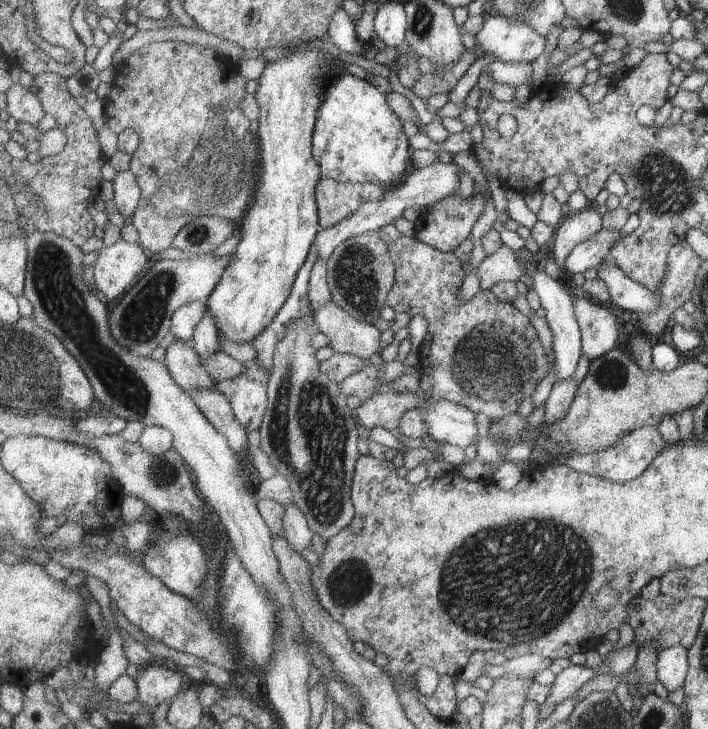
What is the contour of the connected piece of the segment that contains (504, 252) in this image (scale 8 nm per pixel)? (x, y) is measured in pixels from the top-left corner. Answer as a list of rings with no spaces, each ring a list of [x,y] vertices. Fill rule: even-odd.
[[[501,245],[492,255],[486,256],[478,267],[478,274],[481,280],[481,288],[489,289],[497,282],[511,280],[519,282],[525,274],[522,262],[514,257],[513,250],[509,246]]]

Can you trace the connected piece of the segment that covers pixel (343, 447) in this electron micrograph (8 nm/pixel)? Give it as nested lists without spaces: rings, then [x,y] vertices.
[[[303,315],[287,327],[285,336],[277,343],[270,372],[268,409],[259,432],[260,450],[267,454],[267,459],[277,472],[289,479],[291,490],[294,492],[294,502],[305,513],[311,530],[326,542],[347,529],[356,517],[356,507],[352,501],[352,484],[361,452],[357,448],[359,422],[354,410],[347,404],[348,396],[338,382],[321,370],[320,361],[315,356],[315,324],[313,315]]]

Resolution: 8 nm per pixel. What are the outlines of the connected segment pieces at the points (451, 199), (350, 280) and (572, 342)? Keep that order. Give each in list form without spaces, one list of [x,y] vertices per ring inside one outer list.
[[[475,189],[474,193],[469,197],[455,193],[442,198],[434,205],[424,208],[424,213],[416,220],[414,236],[422,243],[428,244],[441,252],[448,253],[457,248],[461,242],[465,242],[471,236],[471,230],[475,226],[475,222],[479,220],[479,216],[485,212],[485,206],[490,198],[487,198],[479,189]]]
[[[369,231],[342,242],[328,258],[328,279],[333,293],[332,300],[338,302],[357,320],[375,322],[385,308],[389,293],[396,284],[396,264],[393,262],[388,244],[379,231]]]
[[[538,261],[538,263],[539,263],[539,268],[533,276],[532,289],[535,290],[536,294],[539,296],[539,298],[541,300],[541,306],[546,311],[546,315],[544,316],[544,318],[546,319],[546,322],[548,323],[548,326],[552,332],[552,336],[553,336],[552,353],[554,354],[554,367],[553,368],[554,368],[554,372],[555,372],[555,376],[556,376],[555,383],[557,383],[559,381],[562,381],[563,379],[571,378],[573,376],[573,374],[575,374],[575,370],[577,370],[577,364],[579,364],[579,360],[581,360],[581,354],[582,354],[582,328],[580,327],[579,321],[577,320],[577,317],[576,317],[575,307],[573,305],[573,298],[571,298],[571,294],[569,294],[569,292],[567,292],[567,288],[565,288],[565,286],[562,286],[557,281],[557,278],[552,278],[551,276],[549,276],[549,274],[545,273],[545,271],[543,271],[540,266],[540,261]]]

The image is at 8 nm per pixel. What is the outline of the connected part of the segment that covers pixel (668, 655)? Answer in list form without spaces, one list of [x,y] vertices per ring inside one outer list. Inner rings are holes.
[[[675,645],[660,652],[658,680],[668,691],[685,686],[690,667],[689,648]]]

